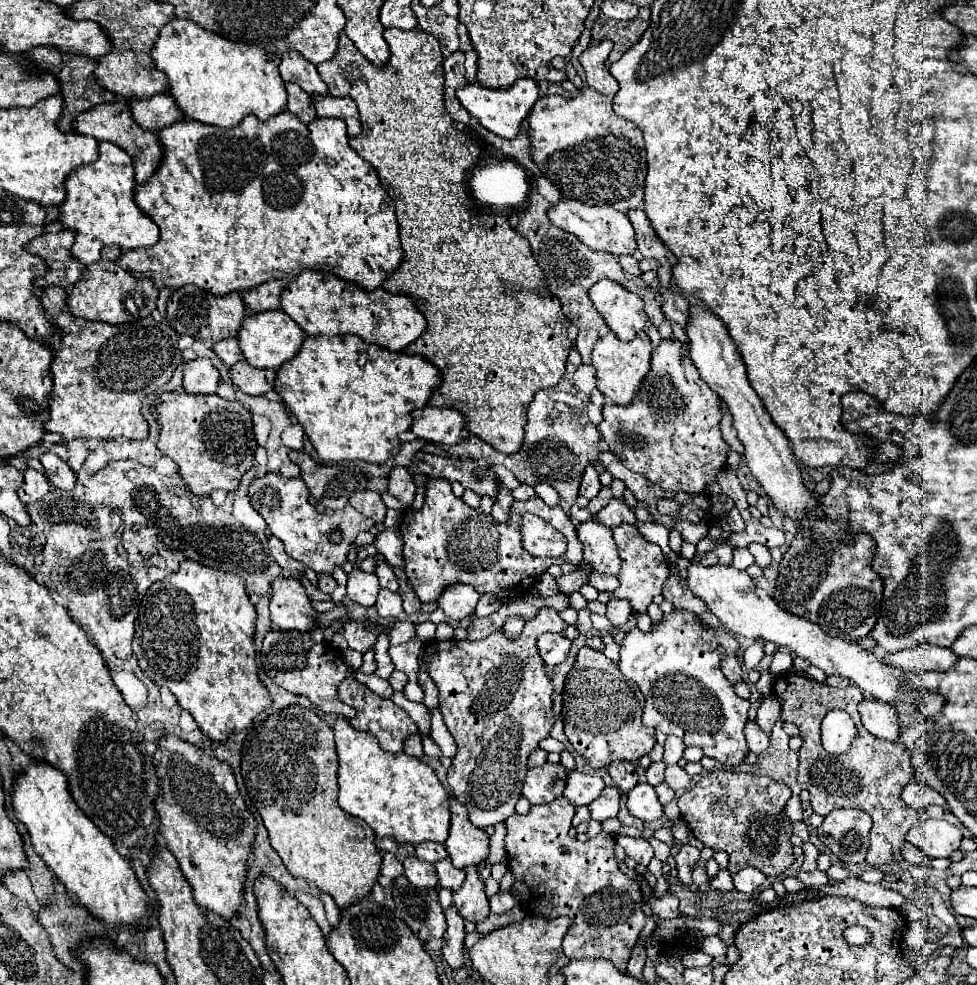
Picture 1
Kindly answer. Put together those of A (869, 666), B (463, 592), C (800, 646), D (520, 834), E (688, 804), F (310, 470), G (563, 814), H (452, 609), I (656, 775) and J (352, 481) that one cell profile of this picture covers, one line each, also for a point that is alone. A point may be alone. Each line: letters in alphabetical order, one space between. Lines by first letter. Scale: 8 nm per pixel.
A C
B H
D G
E
F J
I

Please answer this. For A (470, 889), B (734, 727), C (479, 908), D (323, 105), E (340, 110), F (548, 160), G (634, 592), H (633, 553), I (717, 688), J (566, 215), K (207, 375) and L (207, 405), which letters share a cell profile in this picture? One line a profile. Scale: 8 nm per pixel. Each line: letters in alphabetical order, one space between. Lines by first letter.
A C
B I
D E
F
G H
J
K
L

